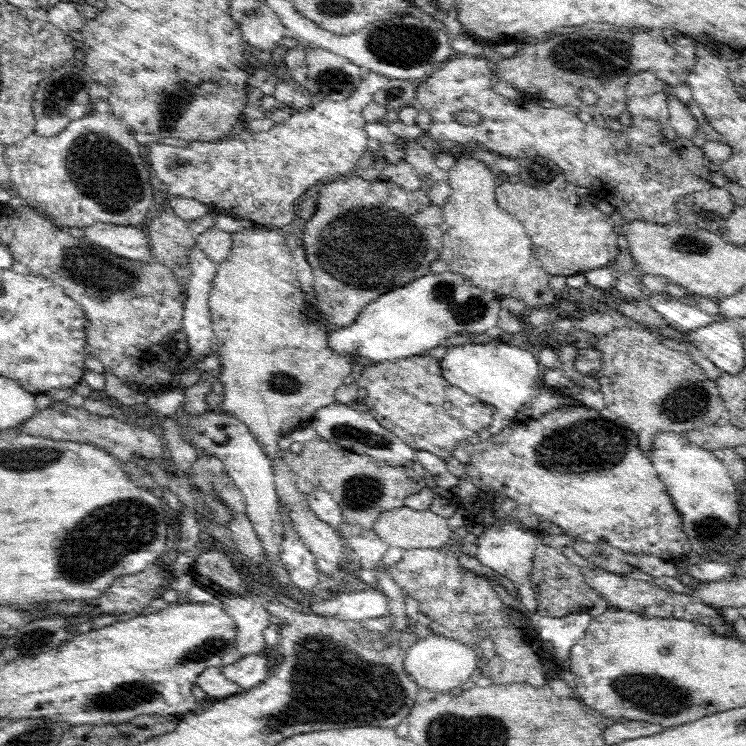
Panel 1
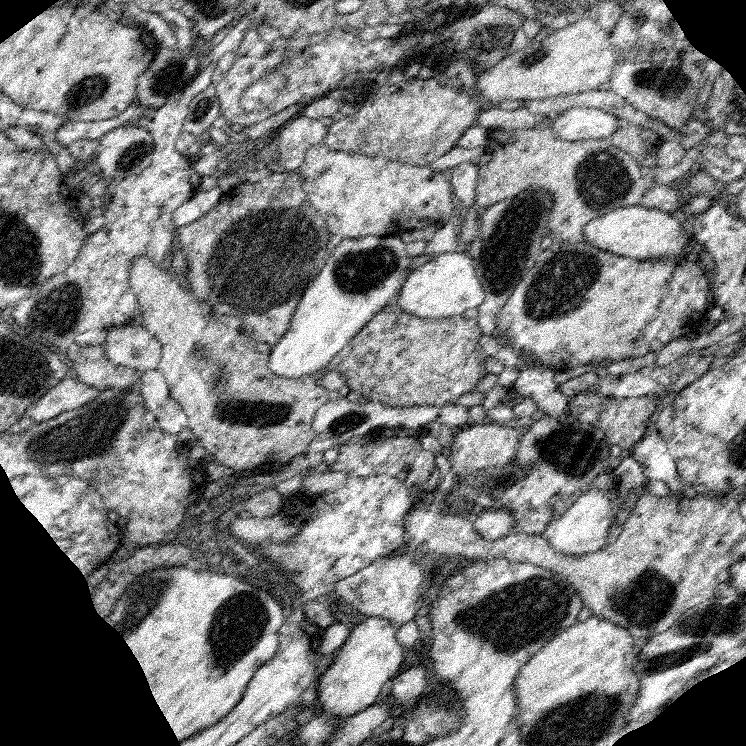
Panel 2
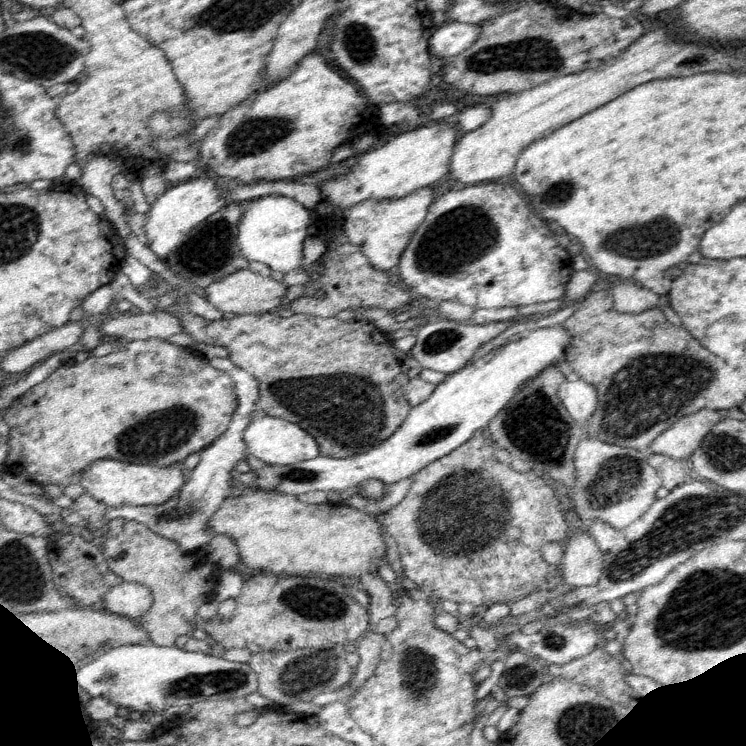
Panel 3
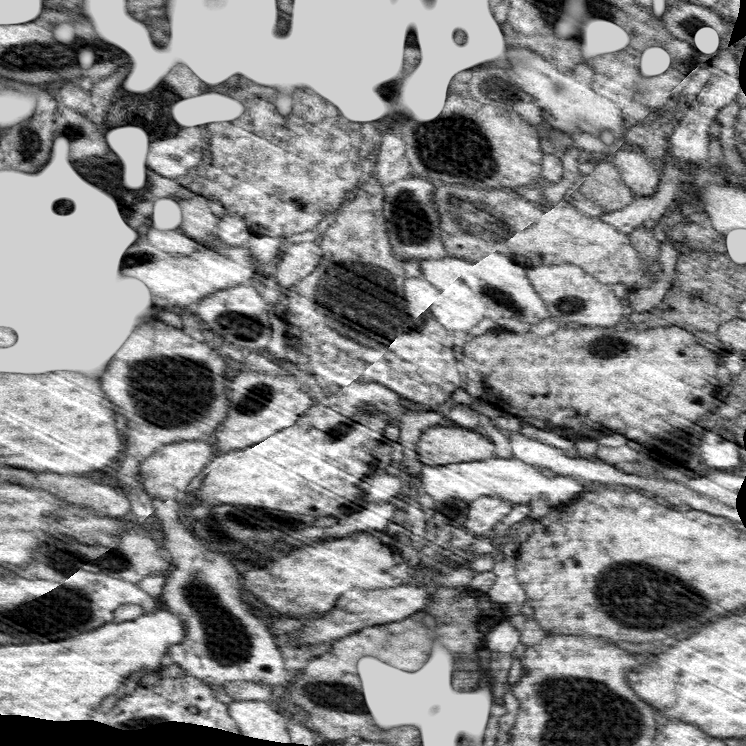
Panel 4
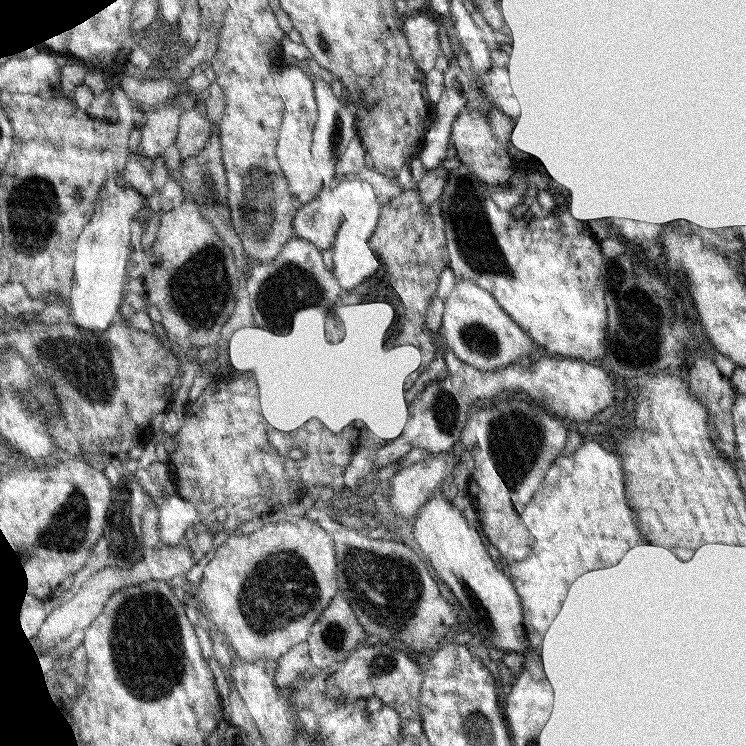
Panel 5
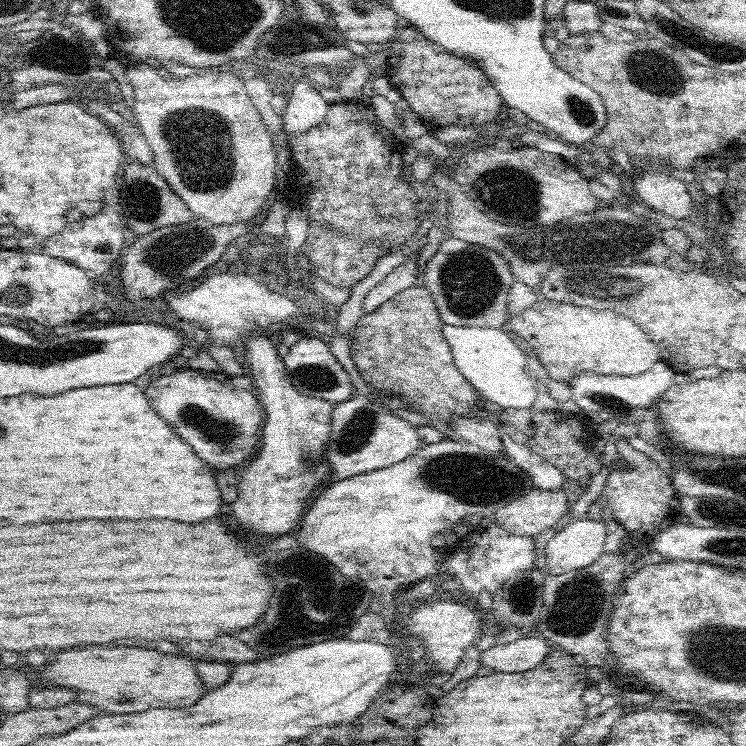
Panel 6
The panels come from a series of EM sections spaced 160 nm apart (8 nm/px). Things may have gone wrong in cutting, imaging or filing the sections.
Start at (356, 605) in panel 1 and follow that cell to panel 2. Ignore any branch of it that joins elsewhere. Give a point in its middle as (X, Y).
(495, 523)

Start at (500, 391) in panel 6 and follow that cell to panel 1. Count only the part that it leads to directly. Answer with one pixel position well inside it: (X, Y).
(498, 373)

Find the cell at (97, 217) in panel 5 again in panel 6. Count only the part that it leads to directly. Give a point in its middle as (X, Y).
(480, 0)

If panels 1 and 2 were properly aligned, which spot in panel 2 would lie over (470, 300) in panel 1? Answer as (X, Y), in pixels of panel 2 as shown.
(371, 240)

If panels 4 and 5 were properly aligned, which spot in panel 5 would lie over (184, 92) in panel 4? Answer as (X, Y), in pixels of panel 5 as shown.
(254, 560)

